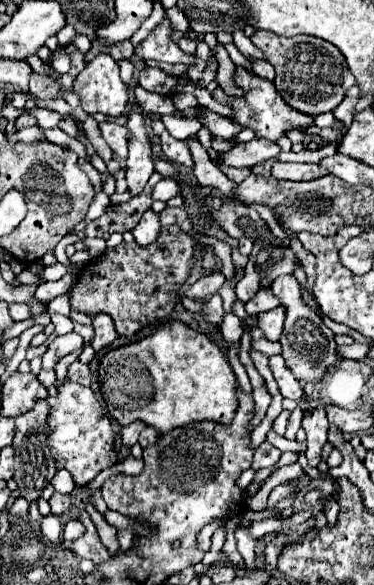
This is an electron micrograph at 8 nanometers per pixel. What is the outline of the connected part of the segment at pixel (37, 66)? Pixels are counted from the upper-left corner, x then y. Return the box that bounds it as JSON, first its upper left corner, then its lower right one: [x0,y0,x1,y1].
[26,55,60,79]

